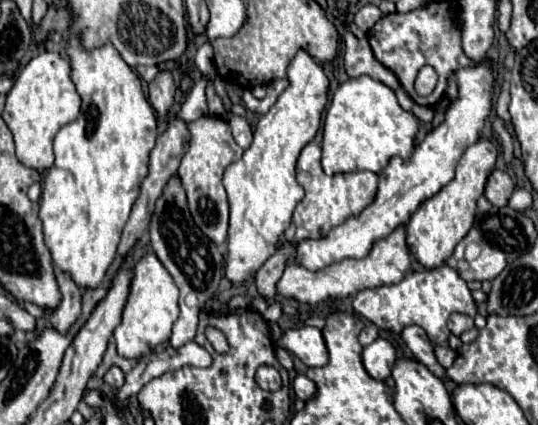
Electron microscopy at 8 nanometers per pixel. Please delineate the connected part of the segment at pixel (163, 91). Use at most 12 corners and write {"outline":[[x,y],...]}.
{"outline":[[162,71],[150,83],[148,101],[158,117],[174,105],[174,79]]}

